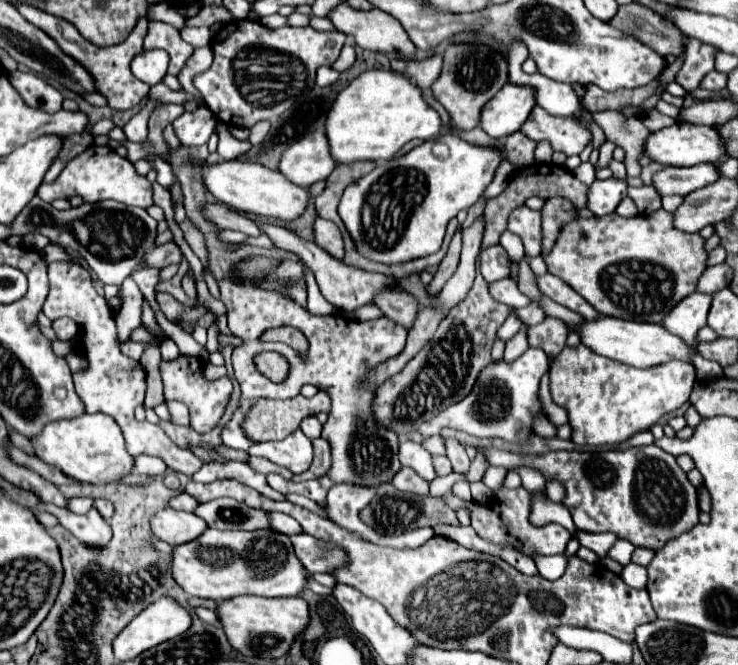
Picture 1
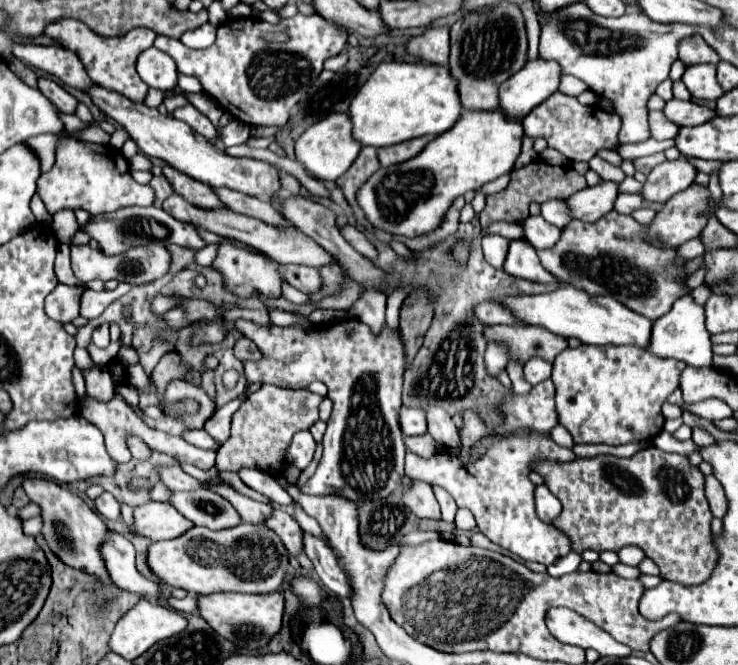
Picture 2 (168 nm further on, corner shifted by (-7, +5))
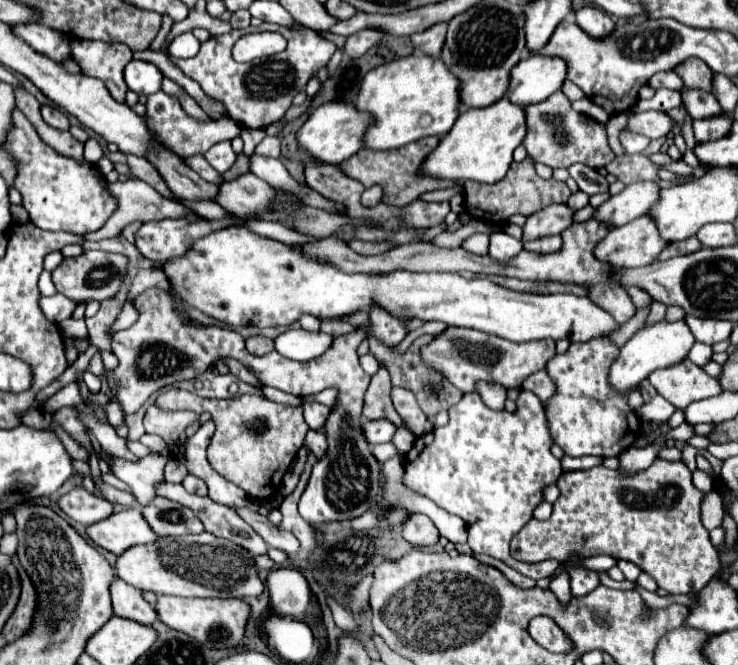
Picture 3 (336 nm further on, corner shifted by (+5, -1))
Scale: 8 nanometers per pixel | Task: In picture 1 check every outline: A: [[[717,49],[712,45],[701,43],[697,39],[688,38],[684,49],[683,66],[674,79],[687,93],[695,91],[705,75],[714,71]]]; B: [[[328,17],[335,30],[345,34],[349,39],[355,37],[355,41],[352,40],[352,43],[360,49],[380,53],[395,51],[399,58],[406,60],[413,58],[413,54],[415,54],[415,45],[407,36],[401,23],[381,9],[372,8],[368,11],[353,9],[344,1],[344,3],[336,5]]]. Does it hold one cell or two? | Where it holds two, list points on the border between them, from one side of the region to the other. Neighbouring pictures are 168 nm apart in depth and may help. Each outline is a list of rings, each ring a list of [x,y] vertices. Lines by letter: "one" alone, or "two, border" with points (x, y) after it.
A: one
B: one

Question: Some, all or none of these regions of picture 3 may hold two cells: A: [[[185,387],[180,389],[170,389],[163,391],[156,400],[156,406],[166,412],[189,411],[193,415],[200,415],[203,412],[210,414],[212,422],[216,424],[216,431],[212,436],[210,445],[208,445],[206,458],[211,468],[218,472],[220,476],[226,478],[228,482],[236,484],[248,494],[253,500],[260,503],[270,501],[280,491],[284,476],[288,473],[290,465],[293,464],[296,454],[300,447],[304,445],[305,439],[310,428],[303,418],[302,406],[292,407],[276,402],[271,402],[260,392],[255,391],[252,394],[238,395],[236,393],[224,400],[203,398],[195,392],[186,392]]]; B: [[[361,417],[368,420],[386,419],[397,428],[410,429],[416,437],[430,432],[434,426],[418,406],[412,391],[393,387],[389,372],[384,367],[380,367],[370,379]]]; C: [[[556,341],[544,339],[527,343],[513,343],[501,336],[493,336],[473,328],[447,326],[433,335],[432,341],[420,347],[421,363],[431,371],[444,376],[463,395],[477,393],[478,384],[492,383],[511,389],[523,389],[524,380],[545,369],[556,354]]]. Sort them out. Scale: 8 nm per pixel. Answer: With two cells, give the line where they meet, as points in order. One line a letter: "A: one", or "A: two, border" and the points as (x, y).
A: one
B: two, border (392, 386), (389, 391), (391, 404), (408, 428)
C: one

